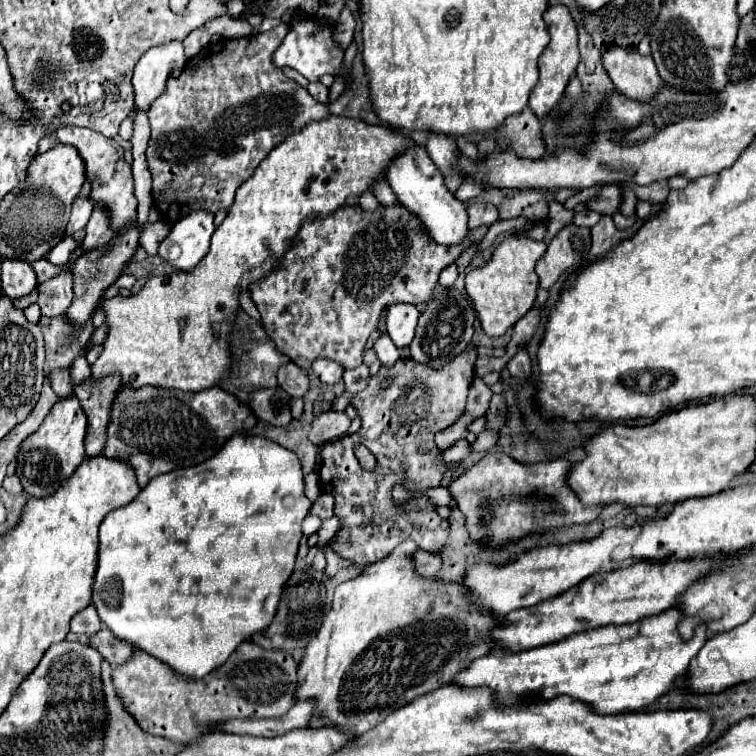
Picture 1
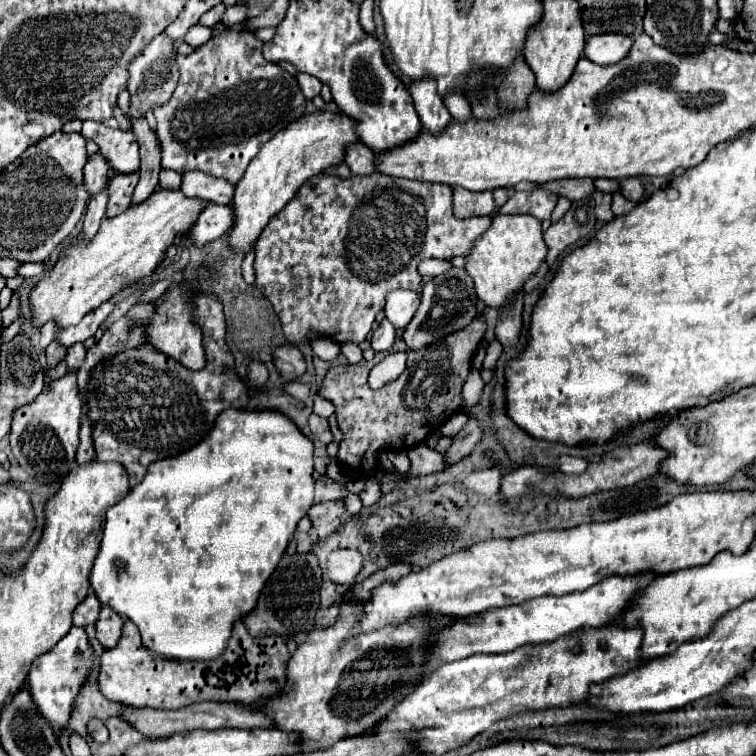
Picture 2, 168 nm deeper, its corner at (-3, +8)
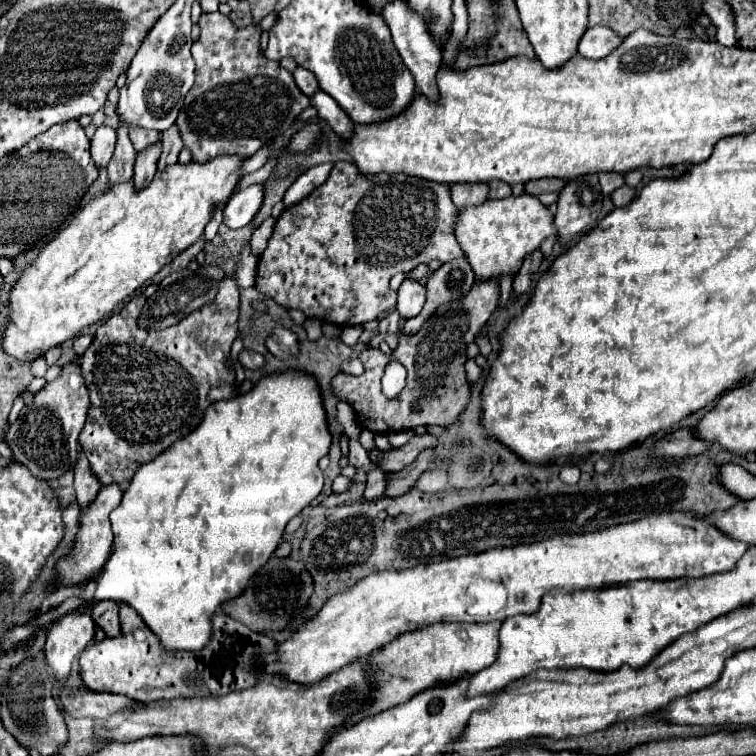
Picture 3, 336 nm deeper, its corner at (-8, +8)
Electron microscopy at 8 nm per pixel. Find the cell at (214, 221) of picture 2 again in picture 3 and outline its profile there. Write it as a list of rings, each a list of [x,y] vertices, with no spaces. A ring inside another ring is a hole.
[[[251,185],[251,187],[259,187],[259,195],[255,195],[249,187],[247,189],[241,189],[239,193],[235,193],[227,207],[223,209],[223,223],[231,229],[239,229],[239,227],[245,227],[249,223],[249,219],[255,217],[255,213],[259,211],[261,207],[261,201],[263,201],[263,189],[261,185]]]

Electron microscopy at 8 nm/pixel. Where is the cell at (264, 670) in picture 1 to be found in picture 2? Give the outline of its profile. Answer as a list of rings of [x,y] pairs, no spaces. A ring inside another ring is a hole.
[[[124,617],[122,637],[114,649],[100,657],[98,687],[100,693],[122,705],[140,705],[152,709],[180,709],[200,701],[236,701],[260,705],[286,687],[288,645],[282,637],[250,637],[246,625],[236,621],[224,653],[212,661],[170,661],[142,647],[138,627]]]

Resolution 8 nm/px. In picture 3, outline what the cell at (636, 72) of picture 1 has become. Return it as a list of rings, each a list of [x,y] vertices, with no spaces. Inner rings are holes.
[[[603,25],[589,27],[585,31],[585,35],[581,37],[579,55],[587,57],[587,59],[603,59],[611,51],[615,51],[617,45],[621,45],[621,41],[623,41],[623,37],[617,35],[609,27],[603,27]]]

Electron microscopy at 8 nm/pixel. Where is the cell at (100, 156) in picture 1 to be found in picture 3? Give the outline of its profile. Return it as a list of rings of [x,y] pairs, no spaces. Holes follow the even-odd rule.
[[[131,129],[129,131],[129,137],[131,137],[131,143],[135,147],[135,151],[141,151],[141,149],[147,149],[147,145],[153,145],[155,141],[159,141],[159,133],[157,131],[151,131],[151,129]]]

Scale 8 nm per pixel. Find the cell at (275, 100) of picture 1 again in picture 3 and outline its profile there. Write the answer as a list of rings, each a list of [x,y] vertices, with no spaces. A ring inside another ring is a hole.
[[[217,11],[211,15],[203,13],[199,27],[201,37],[191,47],[191,55],[197,65],[195,85],[187,93],[175,125],[179,127],[183,145],[191,151],[195,163],[209,161],[223,153],[249,159],[267,141],[281,139],[291,129],[291,123],[299,113],[311,105],[311,99],[299,91],[287,69],[265,59],[259,45],[259,25],[235,27],[227,15]]]

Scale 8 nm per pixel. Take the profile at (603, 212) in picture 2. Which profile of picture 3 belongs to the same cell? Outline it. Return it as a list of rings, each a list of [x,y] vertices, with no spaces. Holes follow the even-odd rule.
[[[601,173],[599,181],[601,181],[603,195],[611,195],[615,189],[619,189],[625,183],[623,175],[617,175],[617,173]]]

